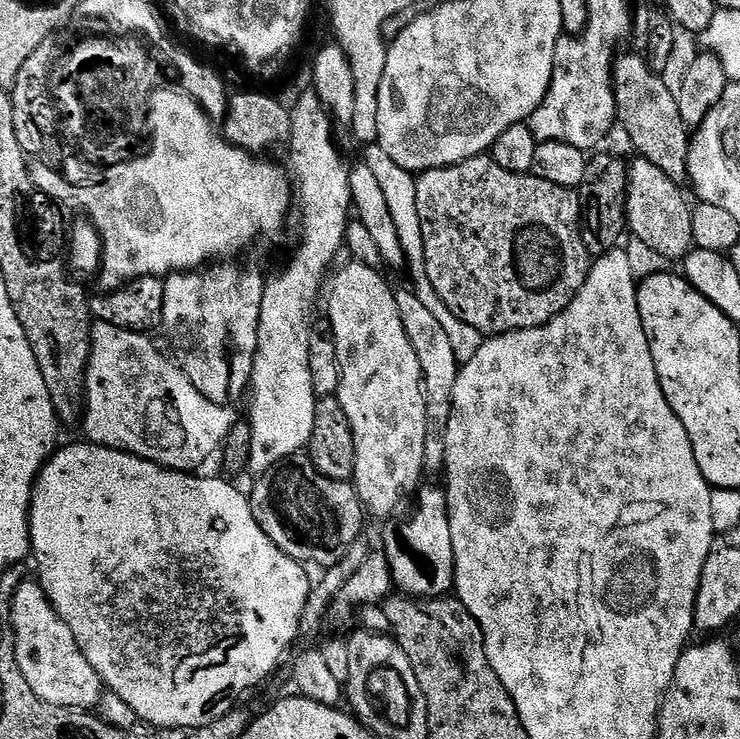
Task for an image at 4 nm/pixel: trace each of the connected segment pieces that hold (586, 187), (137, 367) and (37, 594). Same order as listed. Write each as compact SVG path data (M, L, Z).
M603 152L595 153L588 161L586 175L580 183L581 223L583 245L586 246L589 257L604 256L619 245L619 240L627 231L627 216L625 214L625 198L628 195L627 161L620 160Z
M93 323L92 325L92 349L90 350L90 358L88 359L88 369L84 372L84 391L86 393L86 407L82 412L82 425L84 424L84 432L87 443L102 444L105 448L116 448L119 452L132 452L136 456L141 456L143 460L149 460L155 464L162 465L163 468L170 468L174 472L191 473L212 451L214 453L221 447L224 436L230 430L234 414L233 409L228 406L221 406L210 402L210 398L206 398L202 394L198 394L198 390L194 390L194 382L190 382L190 378L186 378L186 374L176 365L175 360L164 356L158 349L152 345L151 335L143 332L131 332L126 329L119 329L118 326L103 323Z
M39 582L17 586L12 596L12 636L18 666L38 698L59 708L92 710L99 705L102 695L100 676L94 666L86 662L78 642L74 642L74 634L70 634L70 626L66 626L52 609Z

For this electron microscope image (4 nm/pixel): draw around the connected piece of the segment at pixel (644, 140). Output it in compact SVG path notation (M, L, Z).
M621 51L612 62L612 89L616 103L616 124L624 127L630 143L636 147L635 155L642 160L654 162L670 182L684 186L689 183L688 178L688 145L690 143L690 128L684 124L679 113L677 93L664 81L663 75L653 72L647 59L636 52Z

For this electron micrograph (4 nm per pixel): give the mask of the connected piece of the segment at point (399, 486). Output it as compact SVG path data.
M359 262L351 263L345 268L337 267L326 288L326 319L330 325L330 335L336 342L340 367L340 385L335 397L346 412L346 422L350 424L354 436L351 483L369 517L388 516L403 502L407 492L415 493L421 487L420 476L425 475L424 451L428 419L424 386L420 379L418 354L414 354L414 346L410 346L410 338L406 338L402 314L398 314L394 288L384 281L383 271Z

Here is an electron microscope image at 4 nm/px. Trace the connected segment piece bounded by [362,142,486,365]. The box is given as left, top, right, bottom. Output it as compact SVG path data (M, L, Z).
M379 142L367 145L363 151L362 163L370 166L374 178L378 178L378 183L382 185L382 194L386 194L386 206L390 206L390 215L394 217L394 226L398 226L398 242L402 242L404 259L410 268L412 264L413 285L411 284L411 287L415 291L418 302L422 302L422 306L426 306L426 310L430 310L430 314L434 314L436 321L442 325L442 330L446 330L446 338L450 338L450 347L454 349L456 361L461 365L470 362L470 358L474 358L474 354L484 345L486 337L483 332L474 330L474 326L466 326L466 322L462 322L462 318L458 318L458 314L450 314L446 302L442 302L442 298L438 298L434 286L430 286L430 278L426 274L424 265L422 221L418 218L416 176L407 172L402 166L398 166L398 162L394 162L394 158L390 158L390 154L386 154L386 150L382 150Z

